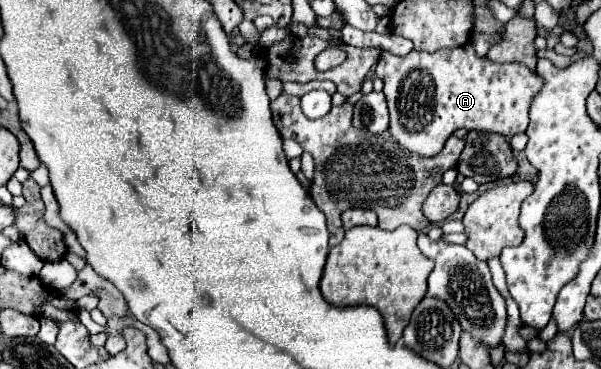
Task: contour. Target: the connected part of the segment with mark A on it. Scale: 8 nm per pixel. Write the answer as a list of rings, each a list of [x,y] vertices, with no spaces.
[[[471,44],[433,54],[411,50],[407,56],[381,50],[375,72],[385,82],[383,94],[389,104],[393,138],[419,156],[439,154],[457,128],[499,132],[503,136],[525,132],[531,98],[543,86],[543,78],[527,66],[491,62],[487,56],[477,56]]]

